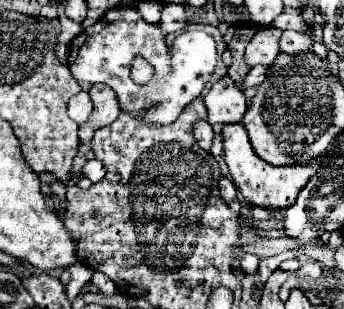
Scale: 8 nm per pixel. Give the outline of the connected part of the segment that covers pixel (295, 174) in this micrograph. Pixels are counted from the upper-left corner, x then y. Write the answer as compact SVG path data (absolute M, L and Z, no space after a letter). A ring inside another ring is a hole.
M226 124L222 128L222 134L224 134L224 158L226 158L226 164L230 168L230 176L232 176L234 184L238 186L242 198L252 206L262 206L262 208L268 208L268 210L290 208L296 202L298 192L308 184L308 180L324 164L322 156L318 156L318 158L312 158L306 164L272 166L272 164L268 164L268 162L264 162L256 156L256 152L252 150L252 144L248 140L246 128L242 124Z

